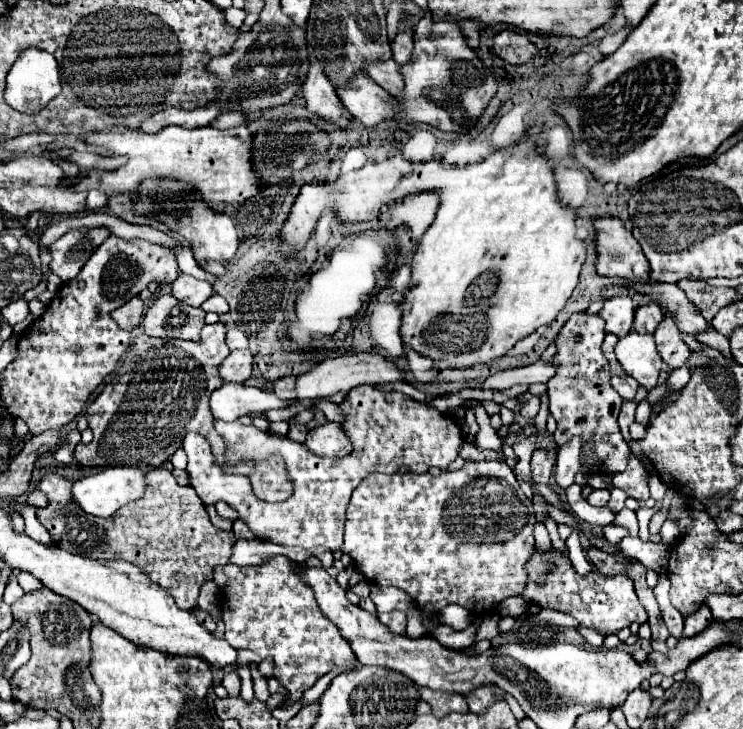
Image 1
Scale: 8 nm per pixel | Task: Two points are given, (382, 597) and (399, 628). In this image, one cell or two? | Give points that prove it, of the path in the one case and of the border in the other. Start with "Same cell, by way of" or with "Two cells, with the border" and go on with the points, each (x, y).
Two cells, with the border (377, 615), (380, 615), (381, 613), (388, 613), (394, 610), (399, 610), (400, 612), (407, 614)

